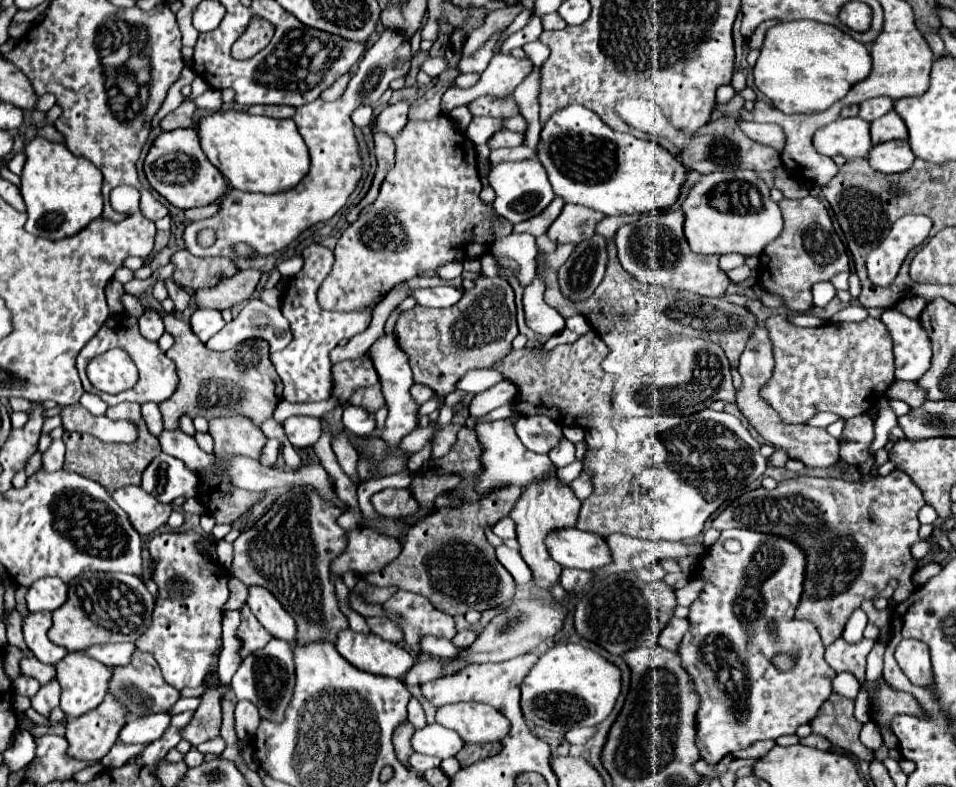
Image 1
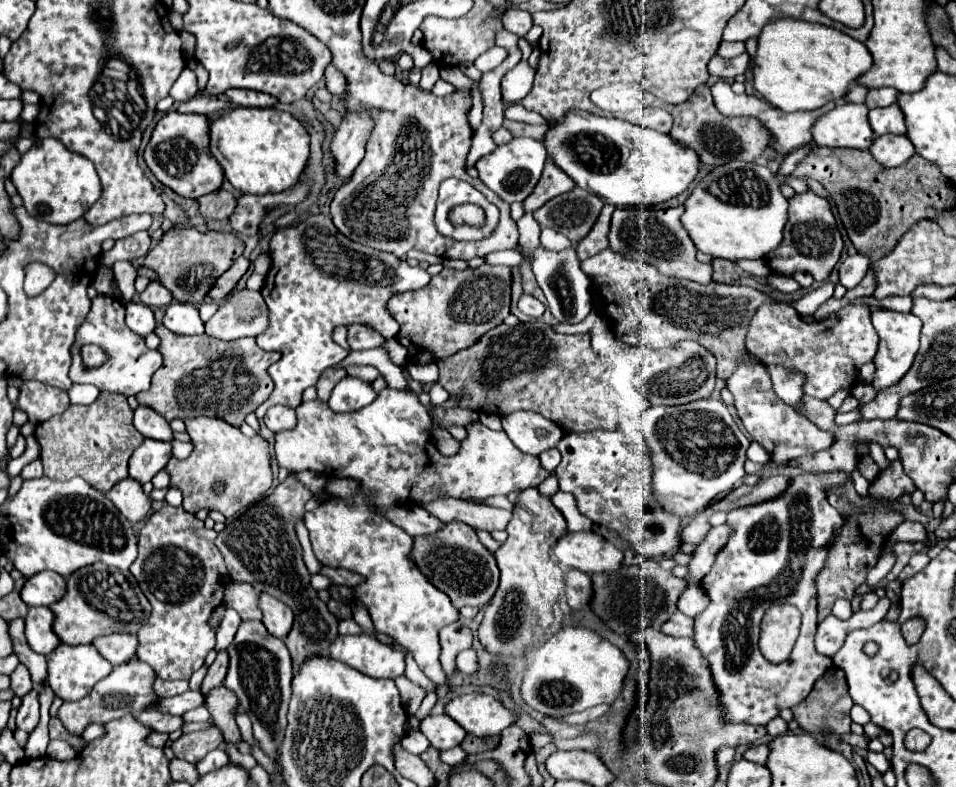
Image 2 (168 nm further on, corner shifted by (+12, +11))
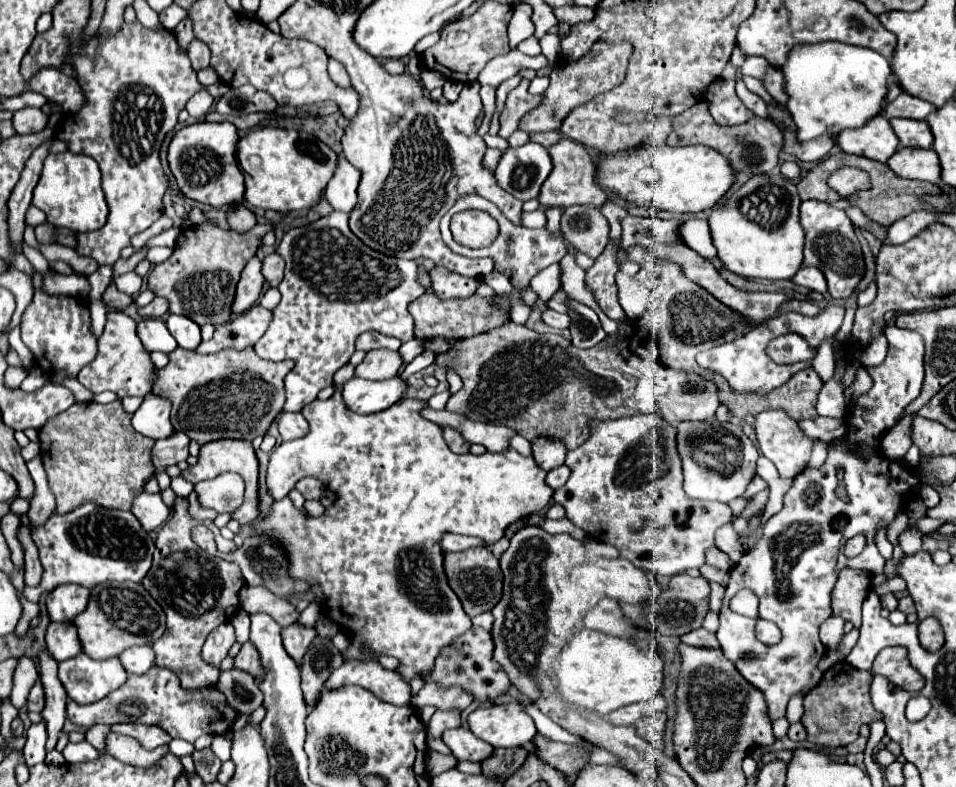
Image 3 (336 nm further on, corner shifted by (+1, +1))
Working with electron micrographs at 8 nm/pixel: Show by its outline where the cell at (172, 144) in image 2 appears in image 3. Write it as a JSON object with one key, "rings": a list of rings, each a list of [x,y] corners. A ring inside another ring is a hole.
{"rings":[[[196,122],[180,128],[168,148],[168,164],[176,178],[178,190],[200,204],[234,206],[244,200],[244,176],[236,162],[238,132],[234,124]]]}

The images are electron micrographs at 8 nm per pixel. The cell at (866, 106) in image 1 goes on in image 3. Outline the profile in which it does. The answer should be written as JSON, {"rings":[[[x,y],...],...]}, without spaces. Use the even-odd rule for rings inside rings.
{"rings":[[[900,94],[894,102],[886,104],[884,108],[884,116],[890,118],[912,118],[912,120],[924,120],[930,112],[934,112],[936,106],[932,106],[926,100],[920,100],[916,96],[910,94]]]}

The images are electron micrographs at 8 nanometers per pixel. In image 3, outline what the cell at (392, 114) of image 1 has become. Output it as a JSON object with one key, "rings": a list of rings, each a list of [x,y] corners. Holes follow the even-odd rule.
{"rings":[[[338,156],[336,174],[326,186],[326,198],[334,210],[348,214],[356,206],[358,182],[360,182],[360,170],[352,166],[344,156]]]}

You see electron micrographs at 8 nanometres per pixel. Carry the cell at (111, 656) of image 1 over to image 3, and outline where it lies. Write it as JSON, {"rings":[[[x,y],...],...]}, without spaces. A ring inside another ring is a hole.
{"rings":[[[132,646],[120,654],[120,662],[128,674],[144,674],[154,664],[154,650],[150,646]]]}

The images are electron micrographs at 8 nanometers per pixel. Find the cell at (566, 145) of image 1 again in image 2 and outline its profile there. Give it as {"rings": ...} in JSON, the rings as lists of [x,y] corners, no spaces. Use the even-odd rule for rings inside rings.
{"rings":[[[577,110],[551,124],[545,146],[555,164],[567,172],[579,188],[615,206],[653,206],[667,202],[689,188],[701,166],[699,154],[675,142],[669,134]],[[631,154],[633,162],[629,162]]]}

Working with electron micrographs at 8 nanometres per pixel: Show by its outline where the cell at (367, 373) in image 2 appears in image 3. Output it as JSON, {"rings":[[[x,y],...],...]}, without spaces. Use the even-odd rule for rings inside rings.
{"rings":[[[372,350],[356,366],[356,376],[358,378],[366,378],[366,380],[394,378],[398,374],[400,364],[402,364],[402,358],[400,358],[398,352],[392,352],[392,350]]]}

